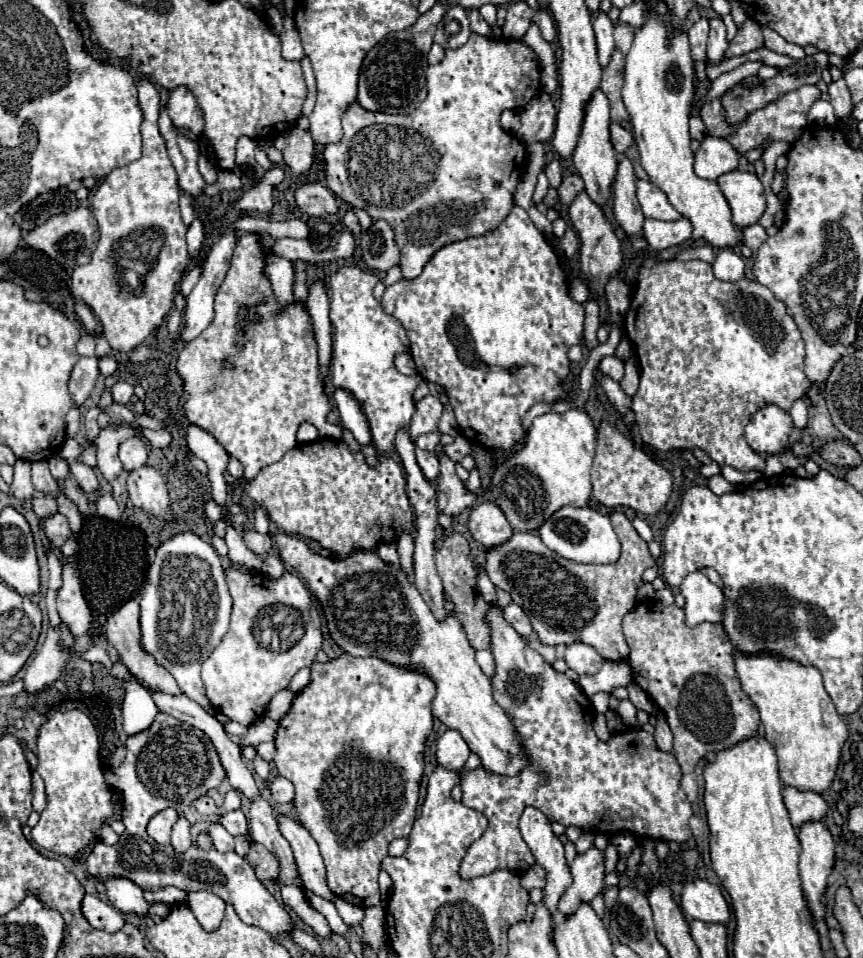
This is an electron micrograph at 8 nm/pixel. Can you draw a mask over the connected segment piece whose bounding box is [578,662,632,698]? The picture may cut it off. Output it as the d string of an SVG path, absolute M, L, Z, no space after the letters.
M606 662L602 670L594 676L582 676L578 686L590 698L596 692L612 692L618 686L626 686L632 682L632 670L626 662Z

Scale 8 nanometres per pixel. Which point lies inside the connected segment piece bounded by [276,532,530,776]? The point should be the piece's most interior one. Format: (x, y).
(372, 609)

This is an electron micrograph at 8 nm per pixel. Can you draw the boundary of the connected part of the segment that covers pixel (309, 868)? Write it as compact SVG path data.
M286 814L278 816L278 824L280 824L280 834L292 846L292 852L294 852L296 866L298 866L304 888L322 896L322 898L326 898L326 900L334 900L336 896L326 886L324 862L322 862L318 844L310 836L310 832L298 820L294 820Z

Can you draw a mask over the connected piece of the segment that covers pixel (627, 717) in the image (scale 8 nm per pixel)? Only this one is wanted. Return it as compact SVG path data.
M622 700L622 702L620 702L618 714L620 714L624 726L628 726L628 728L640 728L640 724L638 724L638 720L636 720L636 708L632 706L630 700Z

